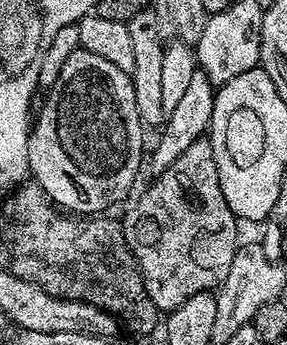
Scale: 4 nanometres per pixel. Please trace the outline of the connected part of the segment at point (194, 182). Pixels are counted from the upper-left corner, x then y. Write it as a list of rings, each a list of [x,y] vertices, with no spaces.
[[[201,138],[190,142],[165,172],[155,177],[156,181],[136,200],[136,205],[122,217],[125,241],[133,259],[140,268],[145,294],[161,313],[167,314],[182,306],[186,298],[194,298],[199,292],[212,292],[223,284],[234,254],[236,241],[236,215],[226,206],[226,194],[218,182],[218,166],[214,162],[211,139]]]

